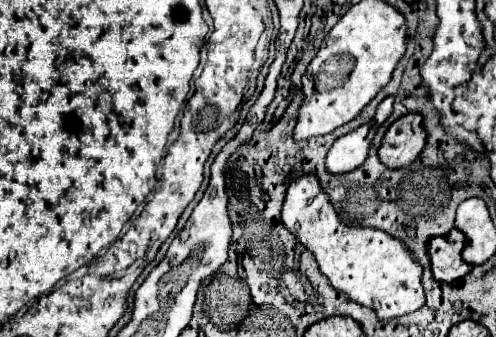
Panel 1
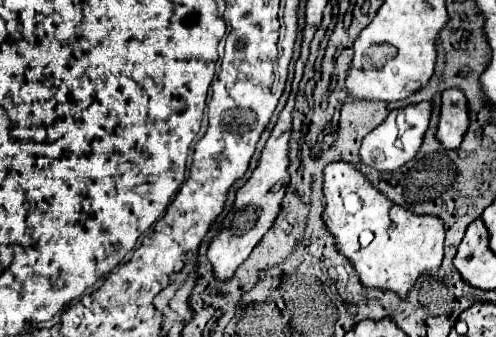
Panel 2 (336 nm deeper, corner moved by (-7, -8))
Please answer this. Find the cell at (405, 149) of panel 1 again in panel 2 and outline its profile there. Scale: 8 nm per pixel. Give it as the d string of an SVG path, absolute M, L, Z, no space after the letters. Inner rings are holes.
M457 88L441 94L441 114L437 124L437 140L445 148L457 148L467 130L467 100Z

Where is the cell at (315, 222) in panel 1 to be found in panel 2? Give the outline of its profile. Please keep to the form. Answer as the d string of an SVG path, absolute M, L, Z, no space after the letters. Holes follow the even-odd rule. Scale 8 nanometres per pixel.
M333 162L323 170L323 194L323 224L333 236L337 252L353 264L365 288L389 290L399 298L407 298L417 278L431 270L439 270L445 234L443 222L437 216L415 216L399 208L347 162ZM361 230L371 230L375 234L373 242L365 248L359 244Z

